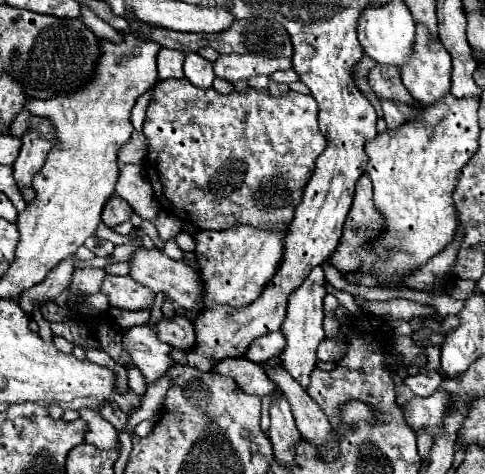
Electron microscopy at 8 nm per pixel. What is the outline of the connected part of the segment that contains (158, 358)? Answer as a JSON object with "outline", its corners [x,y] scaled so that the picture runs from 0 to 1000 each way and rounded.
{"outline":[[[338,620],[322,624],[318,650],[309,658],[313,662],[309,679],[297,688],[276,688],[276,692],[260,696],[256,713],[252,713],[252,734],[268,747],[276,768],[301,793],[301,806],[318,806],[326,793],[334,793],[342,781],[351,781],[363,768],[355,755],[359,730],[330,722],[318,700],[318,684],[334,667],[334,654],[330,654],[334,629],[338,629]]]}

